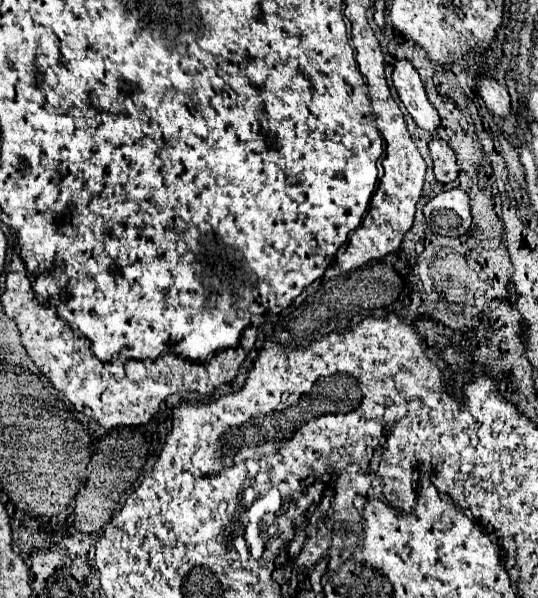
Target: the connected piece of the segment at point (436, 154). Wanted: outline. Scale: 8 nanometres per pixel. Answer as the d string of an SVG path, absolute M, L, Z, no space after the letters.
M432 138L432 142L430 142L430 156L434 160L434 174L436 174L438 182L448 184L448 182L458 178L456 156L454 156L454 150L448 146L446 140Z

